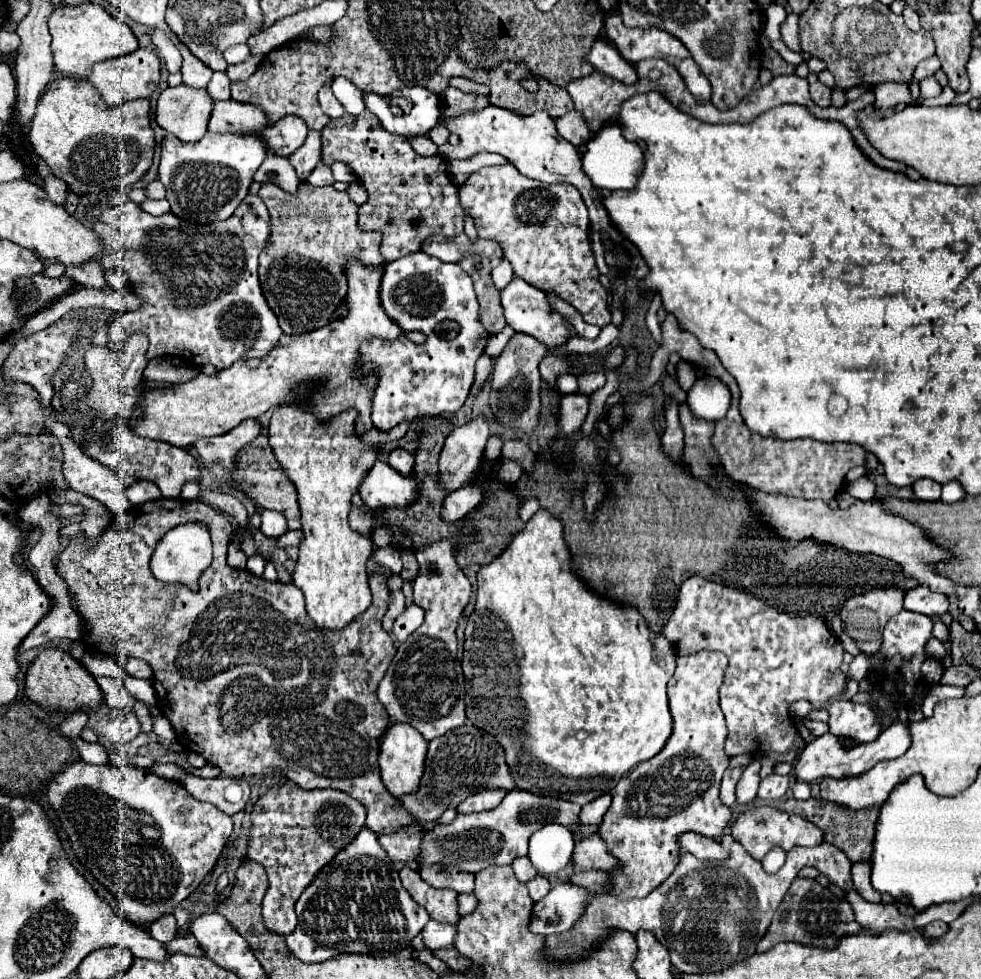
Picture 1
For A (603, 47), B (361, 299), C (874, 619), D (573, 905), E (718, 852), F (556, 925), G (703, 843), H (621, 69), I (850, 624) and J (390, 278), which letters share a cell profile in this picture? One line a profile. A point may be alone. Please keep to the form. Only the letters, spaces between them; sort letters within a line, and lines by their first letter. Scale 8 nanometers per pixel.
A H
B
C I
D F
E G
J

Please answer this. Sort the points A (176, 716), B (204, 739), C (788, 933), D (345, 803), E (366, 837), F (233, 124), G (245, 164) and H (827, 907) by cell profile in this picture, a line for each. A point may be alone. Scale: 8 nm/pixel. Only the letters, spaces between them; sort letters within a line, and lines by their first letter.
A B
C H
D
E
F
G

